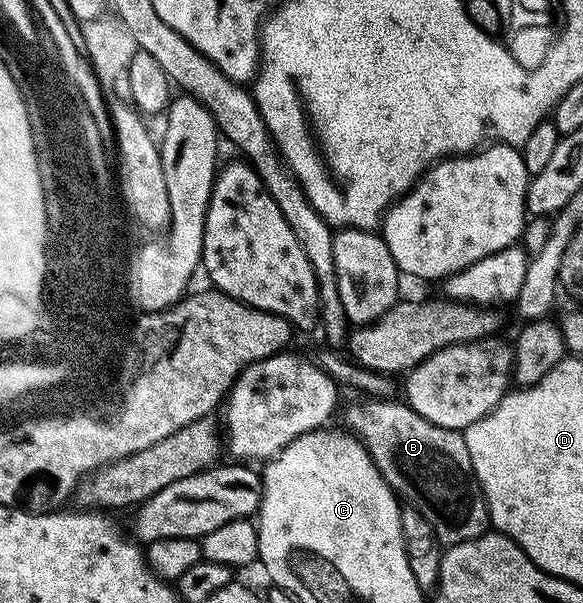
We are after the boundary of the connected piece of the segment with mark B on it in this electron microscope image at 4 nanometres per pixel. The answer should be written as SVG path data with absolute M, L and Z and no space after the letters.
M365 398L362 404L353 404L345 412L348 431L358 437L375 466L383 474L389 487L397 493L406 505L415 507L435 530L442 545L467 542L485 535L490 527L489 510L484 492L472 468L471 457L467 450L464 435L458 429L435 426L435 422L427 422L410 408L408 403L395 404L392 399Z

